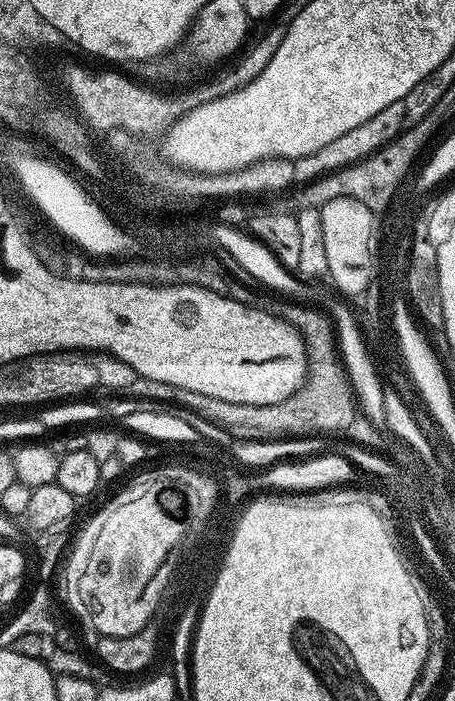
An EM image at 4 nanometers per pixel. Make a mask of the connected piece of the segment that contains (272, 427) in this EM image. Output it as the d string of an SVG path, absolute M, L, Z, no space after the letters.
M286 302L280 308L280 316L290 326L304 324L304 339L308 355L308 374L304 385L288 400L268 406L268 412L260 416L256 432L260 432L260 441L269 438L319 437L328 432L344 432L358 420L356 394L352 391L352 380L344 367L344 358L338 347L336 329L331 320L315 306L305 306L295 302Z

